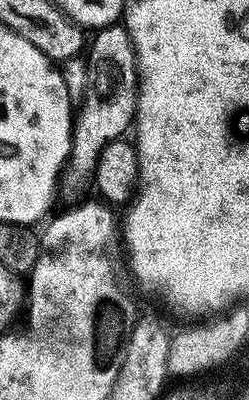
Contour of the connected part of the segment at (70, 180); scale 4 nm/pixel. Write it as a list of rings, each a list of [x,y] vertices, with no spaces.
[[[122,24],[106,25],[90,38],[87,58],[87,89],[71,127],[71,150],[59,173],[58,200],[74,207],[92,192],[97,171],[97,159],[110,141],[118,141],[132,128],[135,120],[135,94],[139,88],[139,73],[135,70],[135,47]]]

